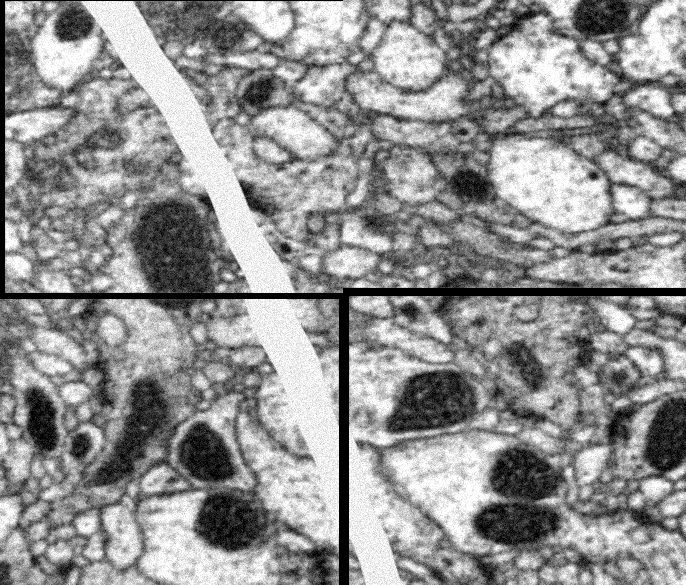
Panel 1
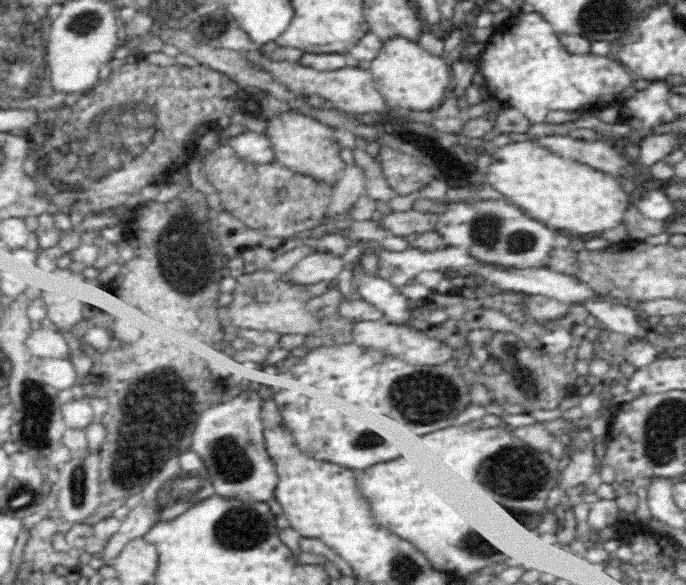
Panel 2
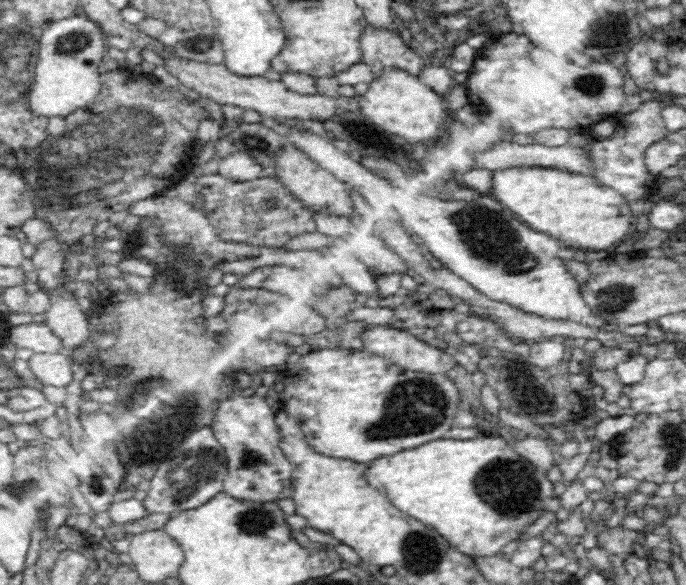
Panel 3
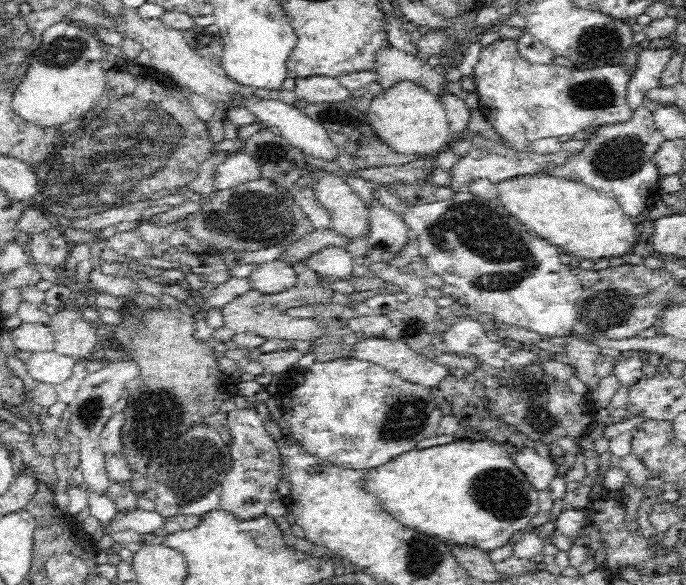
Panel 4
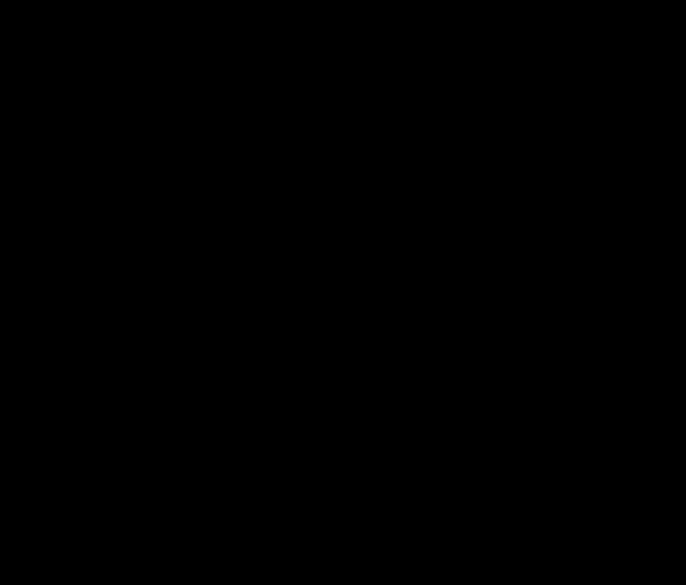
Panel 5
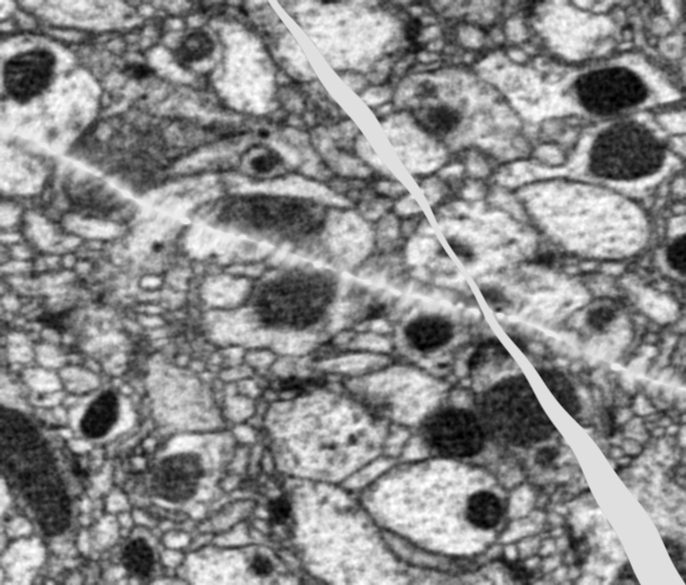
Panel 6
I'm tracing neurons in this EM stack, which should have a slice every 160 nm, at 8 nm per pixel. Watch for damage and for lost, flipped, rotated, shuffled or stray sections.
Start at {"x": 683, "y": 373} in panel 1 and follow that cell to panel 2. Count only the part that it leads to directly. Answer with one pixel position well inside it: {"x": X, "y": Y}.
{"x": 620, "y": 318}

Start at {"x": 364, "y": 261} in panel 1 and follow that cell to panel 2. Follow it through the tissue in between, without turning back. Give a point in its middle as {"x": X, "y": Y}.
{"x": 313, "y": 269}

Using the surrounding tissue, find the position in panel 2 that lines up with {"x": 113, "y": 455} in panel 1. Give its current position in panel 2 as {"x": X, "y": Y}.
{"x": 119, "y": 459}

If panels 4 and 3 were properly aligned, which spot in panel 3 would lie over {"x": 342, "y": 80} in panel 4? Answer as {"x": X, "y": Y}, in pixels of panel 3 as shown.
{"x": 338, "y": 83}

